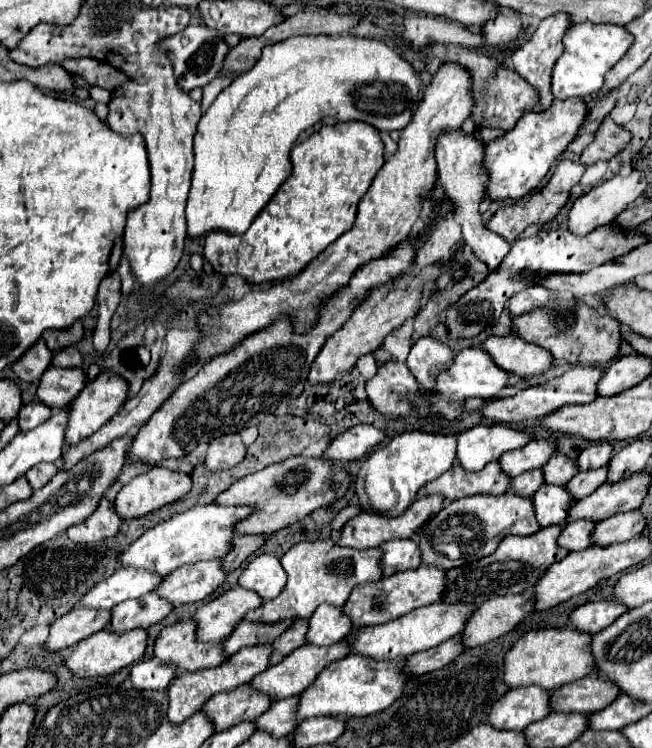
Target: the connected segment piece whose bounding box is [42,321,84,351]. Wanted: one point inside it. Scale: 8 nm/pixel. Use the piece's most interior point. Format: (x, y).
(56, 338)

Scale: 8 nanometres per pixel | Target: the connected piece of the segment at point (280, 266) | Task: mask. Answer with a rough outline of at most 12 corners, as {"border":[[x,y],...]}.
{"border":[[324,125],[246,233],[212,231],[214,271],[300,273],[354,225],[380,131]]}

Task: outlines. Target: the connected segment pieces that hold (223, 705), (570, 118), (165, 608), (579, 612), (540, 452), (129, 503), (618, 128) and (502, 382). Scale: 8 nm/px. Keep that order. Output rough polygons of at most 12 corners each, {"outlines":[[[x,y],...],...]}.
{"outlines":[[[250,685],[212,695],[200,709],[216,731],[252,721],[270,699]],[[580,97],[526,113],[488,143],[492,199],[546,177],[588,117]],[[156,593],[112,607],[106,629],[148,629],[172,611]],[[616,601],[576,607],[570,627],[594,635],[628,611]],[[530,441],[504,453],[502,471],[516,477],[542,467],[556,453],[556,441]],[[152,467],[122,487],[114,507],[140,517],[184,497],[188,473]],[[606,117],[580,161],[592,165],[616,157],[630,131]],[[462,349],[438,375],[438,399],[492,399],[512,375],[488,351]]]}

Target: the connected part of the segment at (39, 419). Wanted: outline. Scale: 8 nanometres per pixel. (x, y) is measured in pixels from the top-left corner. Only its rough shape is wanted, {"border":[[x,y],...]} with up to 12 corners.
{"border":[[28,403],[18,411],[20,429],[42,425],[52,409],[44,403]]}

